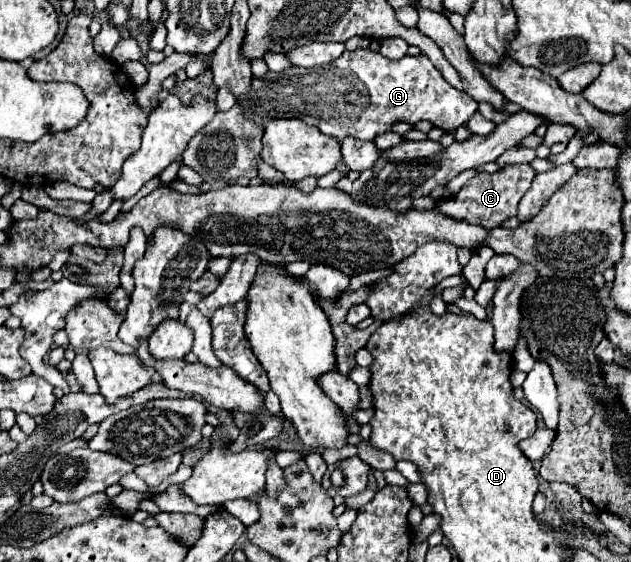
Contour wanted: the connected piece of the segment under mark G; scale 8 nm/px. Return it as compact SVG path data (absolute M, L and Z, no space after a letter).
M370 49L344 51L334 63L326 63L326 65L318 65L310 69L290 67L280 73L268 71L264 77L252 75L248 107L260 119L298 117L304 123L318 127L320 133L330 135L338 141L342 141L344 137L354 137L360 141L374 141L376 135L390 131L392 125L398 121L416 123L424 119L424 121L430 121L434 127L440 127L444 131L454 131L478 111L478 103L470 99L470 95L466 95L464 91L450 87L442 79L442 73L430 63L430 59L424 53L416 57L402 57L398 61L392 61L380 53L372 53Z

